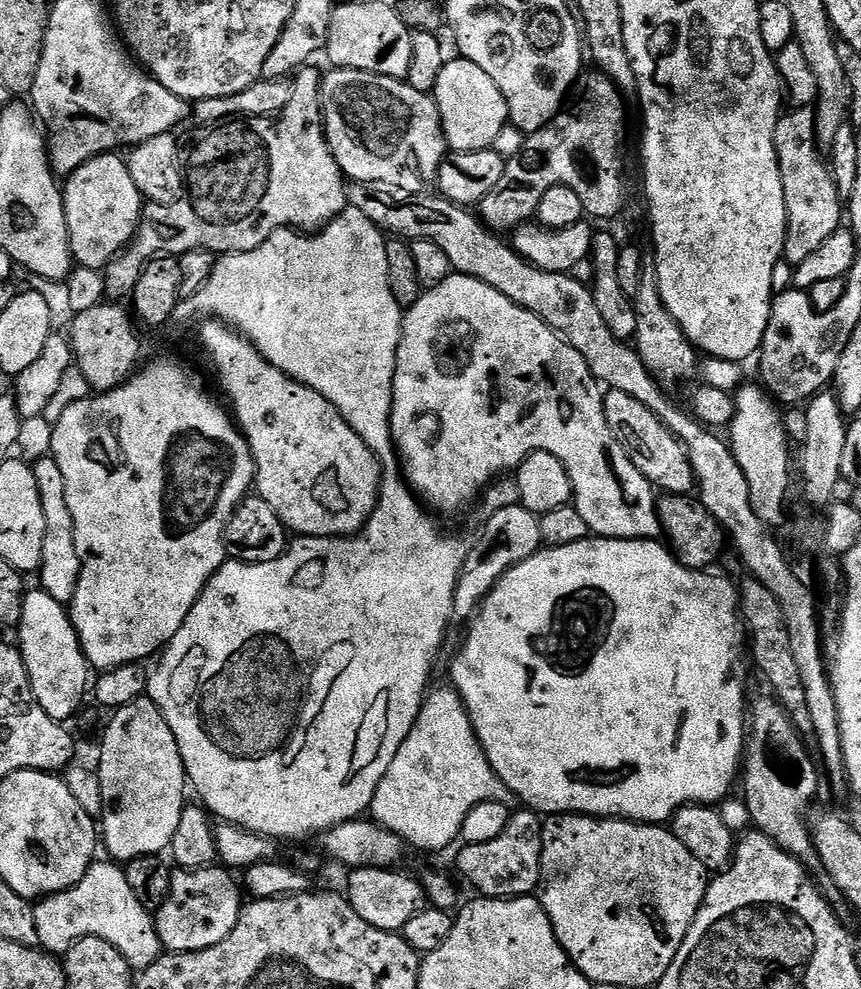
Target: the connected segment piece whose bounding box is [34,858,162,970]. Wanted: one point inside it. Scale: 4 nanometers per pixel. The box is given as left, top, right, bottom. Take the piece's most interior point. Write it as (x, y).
(104, 905)

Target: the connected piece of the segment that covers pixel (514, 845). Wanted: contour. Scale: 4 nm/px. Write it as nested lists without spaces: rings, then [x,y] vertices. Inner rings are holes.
[[[520,810],[494,838],[494,842],[464,844],[456,856],[460,872],[484,898],[507,900],[514,896],[530,896],[539,889],[542,870],[542,830],[544,820],[531,810]]]

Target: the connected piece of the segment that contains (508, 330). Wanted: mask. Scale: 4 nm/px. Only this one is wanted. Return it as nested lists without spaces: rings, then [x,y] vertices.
[[[459,274],[450,275],[438,286],[421,291],[418,302],[414,302],[414,306],[403,313],[400,325],[400,345],[396,355],[396,369],[392,383],[392,442],[402,461],[404,479],[408,481],[413,493],[422,498],[423,503],[431,506],[437,513],[462,511],[493,481],[511,473],[514,468],[512,444],[516,444],[517,457],[523,458],[529,452],[549,452],[554,454],[554,458],[563,462],[570,474],[574,506],[578,510],[578,514],[582,514],[582,518],[586,518],[589,533],[610,540],[651,540],[659,537],[662,529],[656,513],[657,493],[650,481],[636,469],[634,462],[628,456],[628,451],[616,441],[616,436],[606,422],[604,398],[605,393],[602,391],[600,381],[592,373],[590,366],[582,358],[582,354],[578,354],[578,350],[574,350],[572,344],[569,344],[560,333],[552,329],[539,316],[510,302],[510,298],[506,298],[506,294],[494,290],[494,286],[486,286],[486,282],[482,282],[478,278]]]

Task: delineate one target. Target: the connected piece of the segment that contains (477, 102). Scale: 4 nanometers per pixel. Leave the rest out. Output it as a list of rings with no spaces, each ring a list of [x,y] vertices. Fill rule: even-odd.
[[[463,58],[449,59],[444,65],[442,74],[438,74],[434,99],[440,112],[440,126],[444,130],[447,147],[453,153],[477,152],[495,145],[499,132],[509,123],[508,103],[494,86],[494,78],[474,66],[474,62]]]

